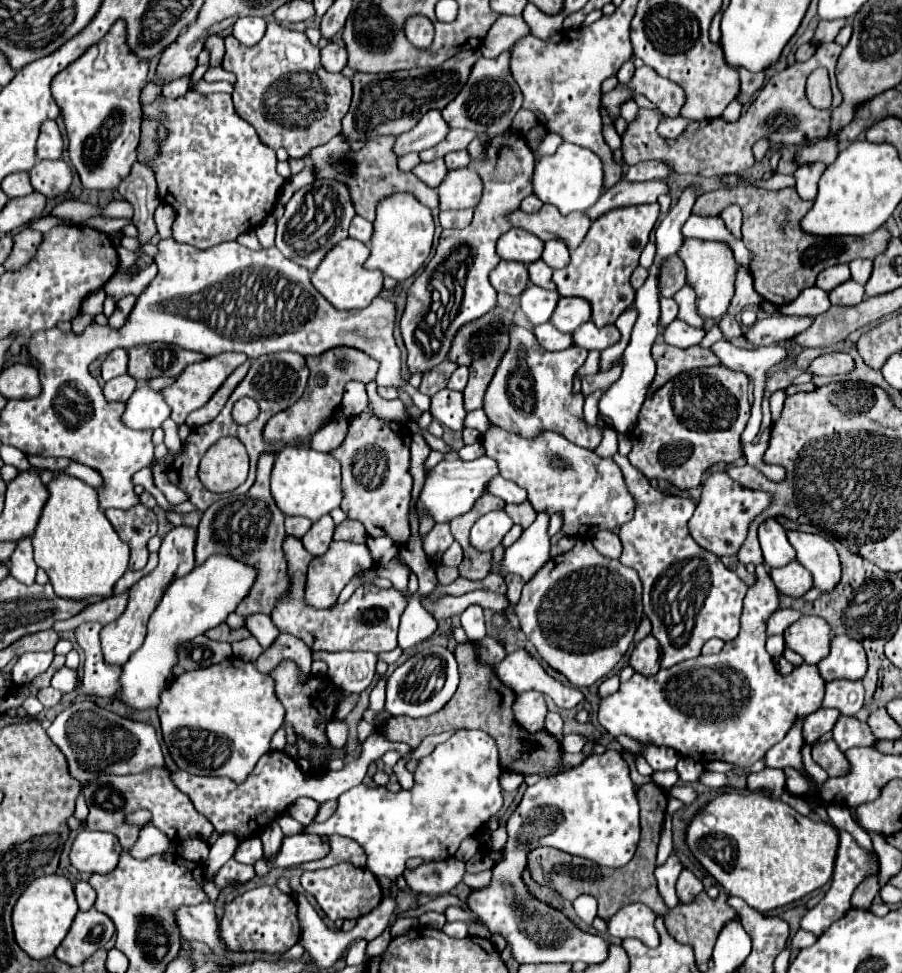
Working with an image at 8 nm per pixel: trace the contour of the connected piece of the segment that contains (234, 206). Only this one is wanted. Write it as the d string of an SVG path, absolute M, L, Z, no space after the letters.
M191 91L173 101L163 101L161 97L157 97L155 103L143 107L143 113L155 119L159 119L159 111L165 111L169 115L169 121L165 123L165 127L169 129L169 137L161 145L159 155L153 159L151 169L157 177L161 201L173 205L177 211L177 219L173 223L173 239L179 243L195 245L199 249L207 249L225 241L233 241L241 233L255 229L259 221L271 213L285 179L275 171L275 151L265 147L253 125L249 125L235 113L231 95L199 95L197 91Z

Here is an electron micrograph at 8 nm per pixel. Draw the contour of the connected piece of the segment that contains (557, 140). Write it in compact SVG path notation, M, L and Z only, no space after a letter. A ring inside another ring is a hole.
M548 132L545 139L541 141L541 145L537 147L537 151L533 151L535 161L539 161L539 159L545 157L545 155L553 155L561 143L563 143L563 141L561 141L561 135Z

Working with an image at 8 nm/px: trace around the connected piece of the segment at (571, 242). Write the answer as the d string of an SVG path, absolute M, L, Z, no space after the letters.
M545 205L539 213L533 215L527 215L521 209L517 209L509 213L509 223L517 229L537 235L543 241L561 239L569 251L579 247L579 243L591 227L591 221L585 217L585 213L561 215L561 211L557 211L551 205Z

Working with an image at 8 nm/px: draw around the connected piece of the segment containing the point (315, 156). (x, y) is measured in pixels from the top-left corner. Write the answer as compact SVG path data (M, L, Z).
M337 135L329 143L311 149L309 161L317 169L317 177L319 179L327 177L327 179L337 179L337 181L347 183L349 191L351 191L353 205L357 209L357 215L365 217L371 223L375 221L377 203L381 199L393 195L393 193L413 193L423 205L427 205L429 209L437 209L439 201L437 201L437 195L435 195L435 189L431 189L425 183L421 183L413 173L399 171L397 157L391 151L393 143L395 143L395 135L377 137L377 139L371 139L369 143L365 143L365 147L359 149L357 153L351 153L349 145L345 143L345 139L341 139L341 135Z

